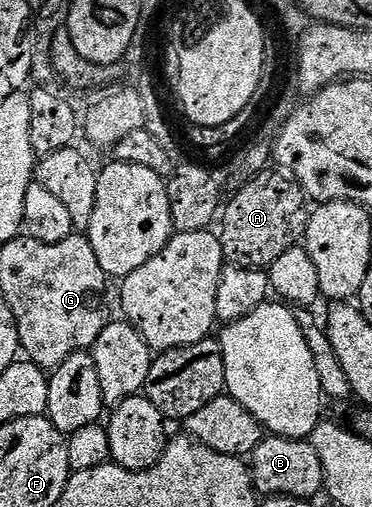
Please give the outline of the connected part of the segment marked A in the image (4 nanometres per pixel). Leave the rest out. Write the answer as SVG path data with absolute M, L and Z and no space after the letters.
M257 174L244 182L243 188L235 195L235 204L229 209L227 207L221 215L221 225L223 223L224 227L221 238L226 258L247 269L254 268L258 259L273 261L281 257L283 252L296 246L307 234L309 199L303 188L286 174L269 174Z

